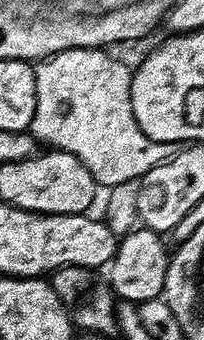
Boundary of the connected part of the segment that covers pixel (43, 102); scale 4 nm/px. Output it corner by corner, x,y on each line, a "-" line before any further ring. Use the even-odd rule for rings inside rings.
74,48
73,50
63,50
53,56
53,58
43,59
35,67
37,80
37,108
34,110
34,118
30,127
30,133
37,143
43,144
48,148
57,150
65,150
74,156
78,156
78,160
82,160
82,164
86,164
86,168
90,168
90,176
94,176
94,180
101,187
111,188
118,184
126,184
127,182
135,182
143,178
146,172
150,172
150,168
154,168
158,164
162,164
166,159
172,157
176,153
178,146
174,142
155,142
150,140
150,136
146,136
146,132
142,132
142,128
138,124
138,120
132,111
132,71
131,65
127,66
124,62
119,62
118,59
104,48

